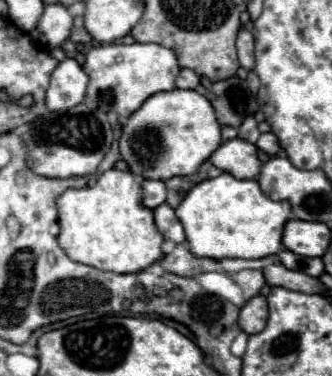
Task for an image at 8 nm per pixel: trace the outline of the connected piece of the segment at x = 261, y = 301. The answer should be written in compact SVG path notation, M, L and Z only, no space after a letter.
M256 295L252 297L242 309L240 309L240 317L238 317L238 325L242 331L246 333L258 333L266 327L266 319L268 319L268 303L266 297Z

